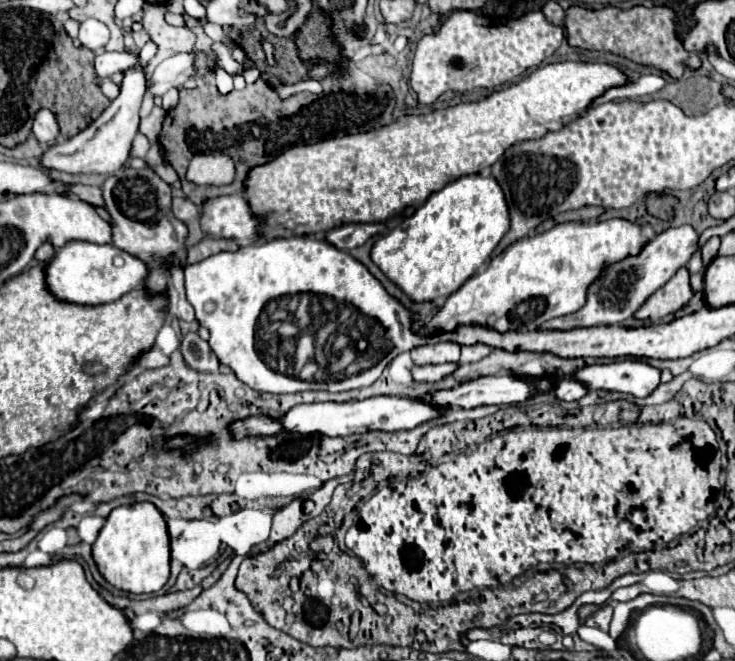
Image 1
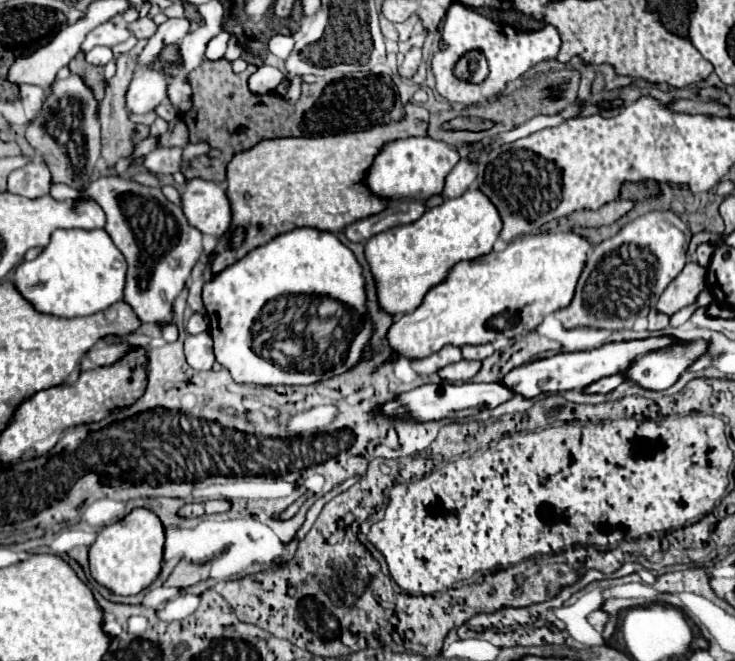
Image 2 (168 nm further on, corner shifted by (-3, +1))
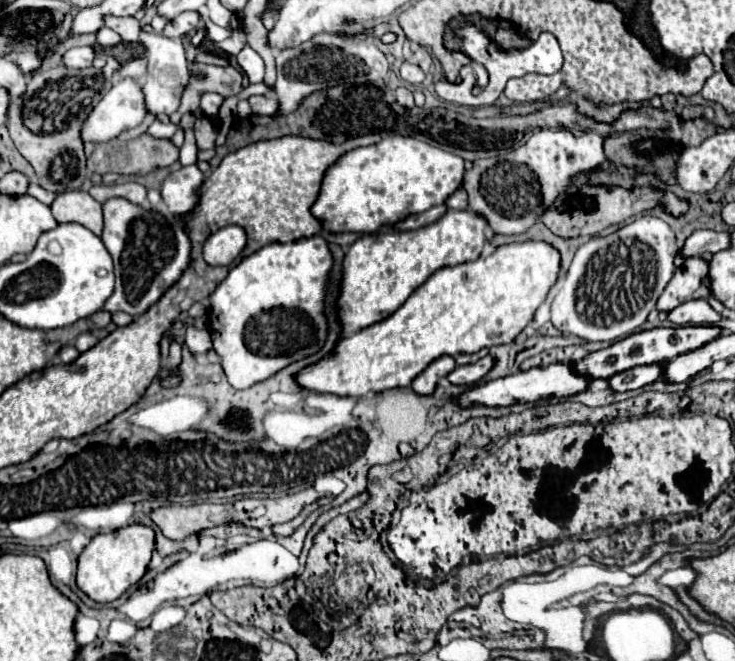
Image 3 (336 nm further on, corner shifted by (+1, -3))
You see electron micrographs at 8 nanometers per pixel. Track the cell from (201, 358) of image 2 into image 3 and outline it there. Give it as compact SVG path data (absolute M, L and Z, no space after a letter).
M186 325L186 347L196 357L202 357L212 347L210 333L208 331L200 331L194 325Z

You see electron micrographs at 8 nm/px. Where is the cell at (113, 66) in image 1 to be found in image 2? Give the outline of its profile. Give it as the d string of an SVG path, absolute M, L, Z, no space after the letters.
M94 47L92 51L86 53L86 61L92 63L92 65L102 65L104 67L112 59L114 59L114 55L112 55L110 47Z

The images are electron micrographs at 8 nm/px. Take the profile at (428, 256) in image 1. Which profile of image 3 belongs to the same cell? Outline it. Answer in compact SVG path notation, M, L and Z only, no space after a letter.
M448 209L440 221L416 231L386 231L358 237L344 255L340 293L336 297L342 335L348 337L390 317L390 313L394 313L434 271L446 265L460 265L478 259L486 243L484 227L484 217L472 211Z

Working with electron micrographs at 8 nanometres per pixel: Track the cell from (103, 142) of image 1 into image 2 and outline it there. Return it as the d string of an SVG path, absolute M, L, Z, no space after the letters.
M168 19L166 23L162 23L158 27L158 31L148 39L148 45L144 47L144 51L138 57L138 65L140 67L150 67L152 63L156 63L162 49L166 45L172 45L172 43L180 41L182 37L186 37L188 29L190 29L188 19Z

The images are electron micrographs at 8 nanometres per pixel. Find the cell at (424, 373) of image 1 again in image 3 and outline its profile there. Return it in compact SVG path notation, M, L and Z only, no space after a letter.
M486 355L474 365L458 365L448 375L448 381L454 385L476 385L488 371L492 371L492 367L494 367L494 357Z

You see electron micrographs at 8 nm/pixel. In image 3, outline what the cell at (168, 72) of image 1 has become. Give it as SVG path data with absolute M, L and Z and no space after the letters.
M120 79L100 99L100 103L94 107L94 111L90 111L90 115L86 117L86 123L82 123L82 141L84 143L88 143L88 141L106 143L110 139L116 139L122 131L140 125L144 115L146 115L146 107L144 107L144 95L142 95L140 85L134 83L132 79Z

